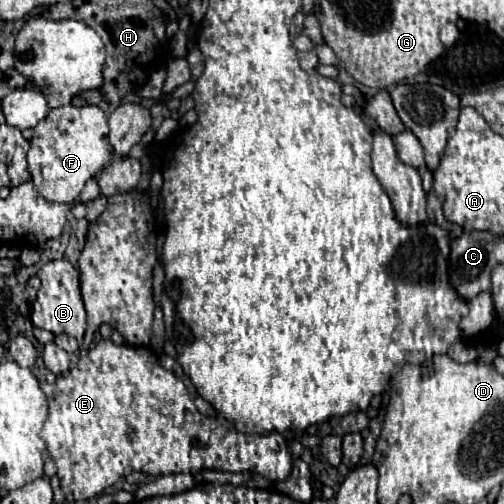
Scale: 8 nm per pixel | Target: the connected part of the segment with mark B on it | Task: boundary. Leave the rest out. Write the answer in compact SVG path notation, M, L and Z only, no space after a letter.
M52 260L44 264L38 272L42 286L38 290L36 303L31 306L30 319L34 326L48 330L52 334L68 334L74 336L82 344L86 332L86 310L80 296L78 270L68 260Z

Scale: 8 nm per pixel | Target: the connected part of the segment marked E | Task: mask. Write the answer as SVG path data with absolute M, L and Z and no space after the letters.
M100 340L92 350L80 356L78 364L54 382L56 396L48 398L48 416L40 438L48 446L48 454L58 468L58 477L50 479L51 487L59 487L66 494L68 502L88 500L102 494L118 478L130 472L144 472L153 476L190 473L202 470L220 472L256 472L272 482L282 482L290 476L292 456L286 440L278 432L268 436L242 434L222 416L202 416L180 378L164 370L157 354L148 347L117 345L112 340Z

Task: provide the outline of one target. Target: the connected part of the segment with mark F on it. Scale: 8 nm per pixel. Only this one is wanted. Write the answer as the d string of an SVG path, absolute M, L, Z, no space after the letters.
M60 106L56 110L50 112L50 116L46 120L42 120L36 128L34 128L34 138L30 140L30 152L28 152L28 166L30 166L30 174L32 174L32 182L36 186L36 190L40 192L40 196L44 196L50 202L74 202L86 180L98 176L98 172L112 160L112 146L108 142L108 122L106 122L106 114L98 108L98 106Z

